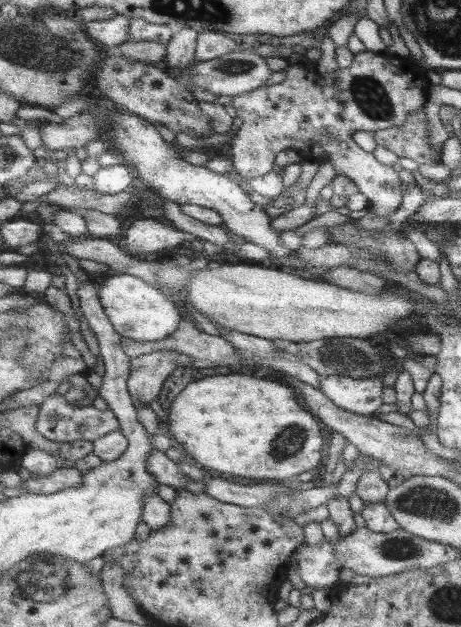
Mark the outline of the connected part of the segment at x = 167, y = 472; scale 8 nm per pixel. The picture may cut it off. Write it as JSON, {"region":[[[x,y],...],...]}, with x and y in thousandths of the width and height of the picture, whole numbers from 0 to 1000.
{"region":[[[345,716],[328,719],[321,740],[325,751],[336,754],[349,772],[377,777],[384,785],[399,781],[410,769],[412,759],[390,745],[390,740],[371,734],[358,721]]]}

